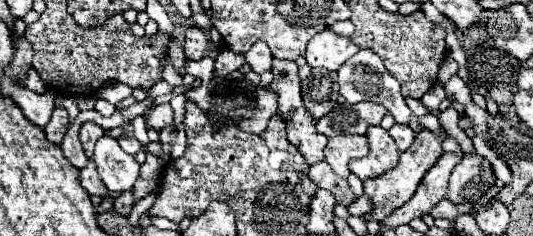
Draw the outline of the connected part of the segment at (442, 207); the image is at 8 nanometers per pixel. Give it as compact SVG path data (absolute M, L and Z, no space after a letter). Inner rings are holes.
M440 199L434 207L432 207L432 211L430 211L430 215L434 217L434 219L438 219L438 217L446 217L446 219L456 219L456 215L458 213L472 213L472 205L452 205L448 199Z

